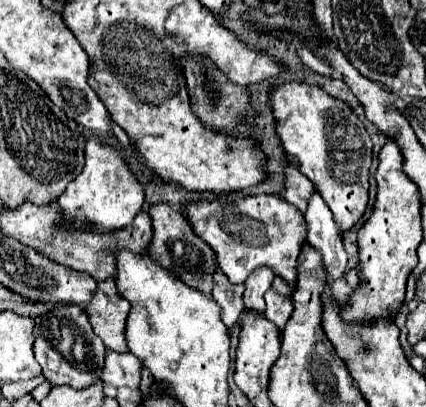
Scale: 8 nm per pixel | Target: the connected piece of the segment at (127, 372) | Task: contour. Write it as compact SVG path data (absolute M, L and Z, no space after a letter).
M110 350L106 354L102 380L116 388L120 388L120 386L138 388L140 386L140 368L142 368L142 364L132 352L122 354L122 352Z

